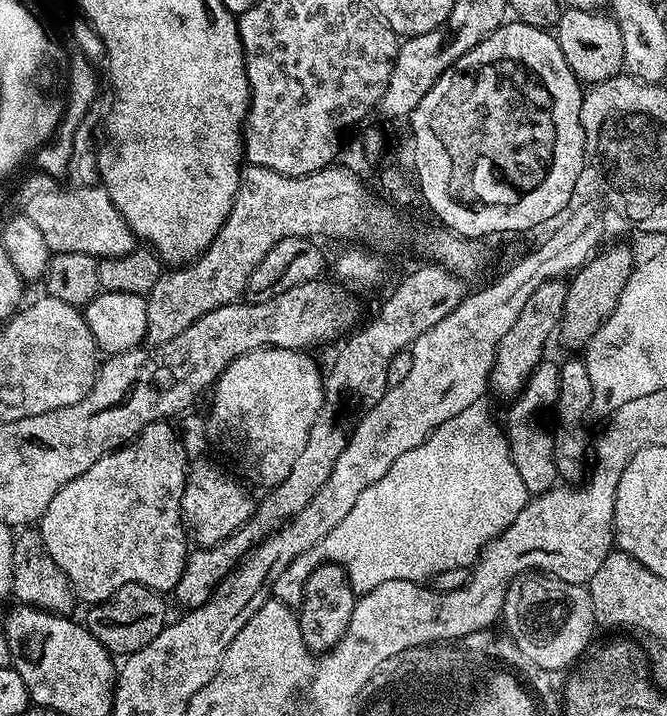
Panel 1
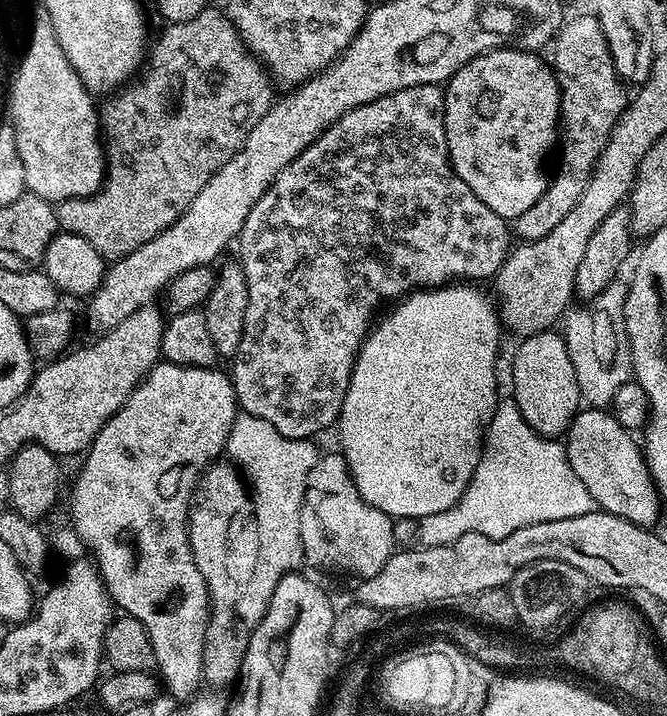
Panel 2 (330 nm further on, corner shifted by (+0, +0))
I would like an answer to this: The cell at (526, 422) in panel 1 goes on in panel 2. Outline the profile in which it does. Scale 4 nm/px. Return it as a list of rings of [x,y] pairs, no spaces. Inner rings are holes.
[[[549,330],[523,337],[519,343],[512,356],[511,399],[515,400],[518,410],[522,410],[522,418],[526,418],[538,434],[546,438],[563,437],[582,408],[578,374],[574,374],[574,362],[570,362],[563,335]]]

